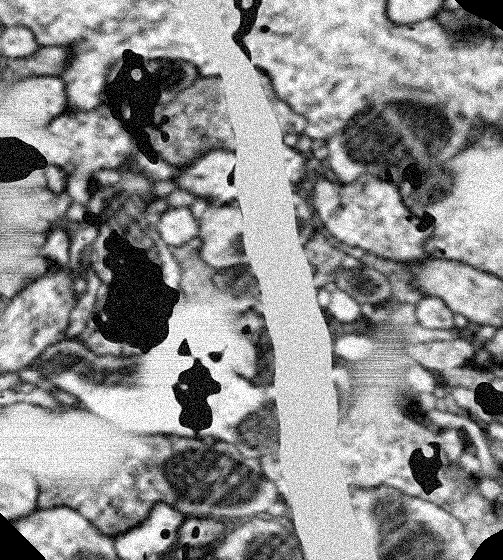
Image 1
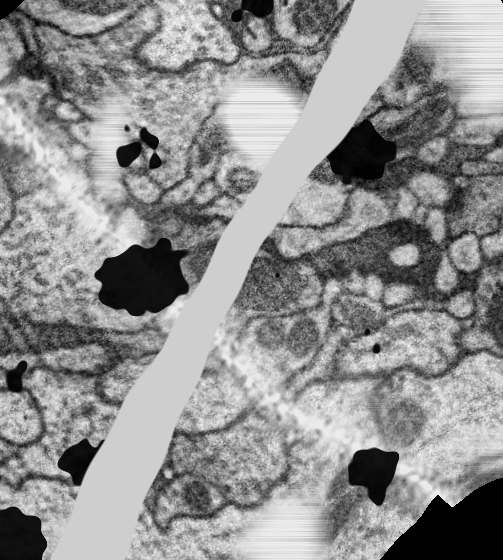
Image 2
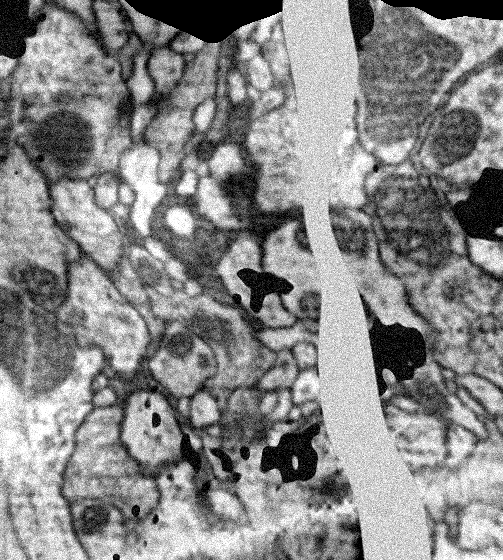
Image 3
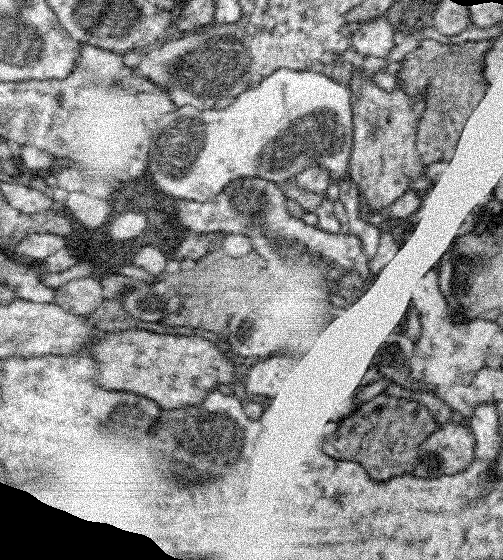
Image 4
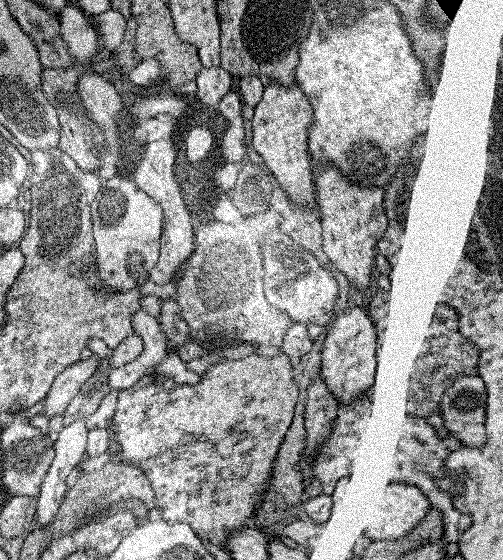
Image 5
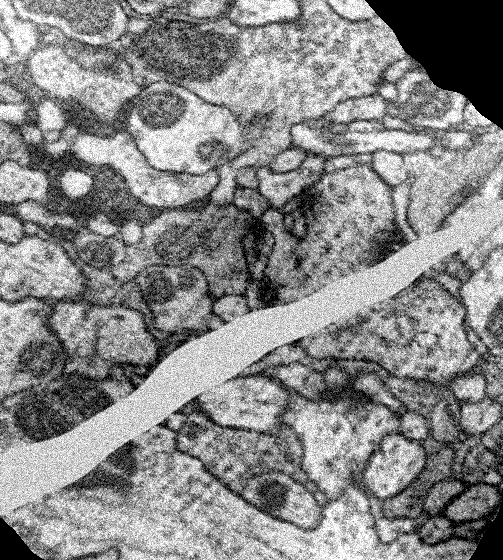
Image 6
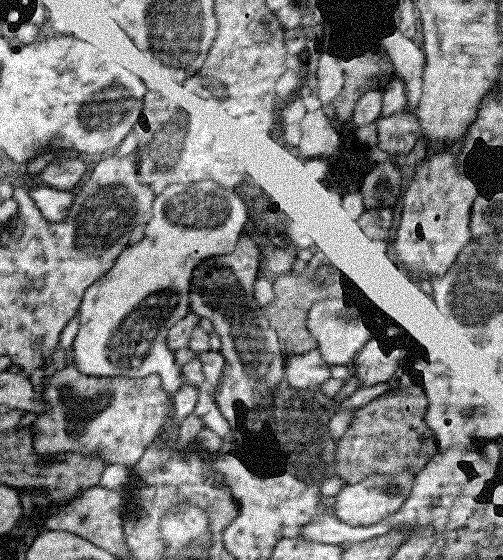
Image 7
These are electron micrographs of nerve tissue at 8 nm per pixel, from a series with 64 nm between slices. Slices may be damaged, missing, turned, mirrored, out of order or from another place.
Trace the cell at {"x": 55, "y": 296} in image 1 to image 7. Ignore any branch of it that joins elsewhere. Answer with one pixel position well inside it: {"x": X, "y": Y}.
{"x": 119, "y": 417}

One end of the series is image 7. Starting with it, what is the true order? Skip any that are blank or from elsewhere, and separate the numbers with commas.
7, 4, 1, 3, 6, 5, 2

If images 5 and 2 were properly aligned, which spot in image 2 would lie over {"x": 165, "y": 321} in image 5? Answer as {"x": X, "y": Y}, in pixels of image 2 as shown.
{"x": 182, "y": 219}

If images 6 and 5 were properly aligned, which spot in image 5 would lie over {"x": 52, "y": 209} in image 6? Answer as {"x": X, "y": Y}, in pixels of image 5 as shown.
{"x": 225, "y": 128}

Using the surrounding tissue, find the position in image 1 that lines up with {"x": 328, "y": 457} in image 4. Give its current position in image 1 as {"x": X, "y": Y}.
{"x": 301, "y": 112}

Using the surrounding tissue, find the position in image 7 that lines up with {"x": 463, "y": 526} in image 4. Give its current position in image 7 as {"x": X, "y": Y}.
{"x": 447, "y": 536}

